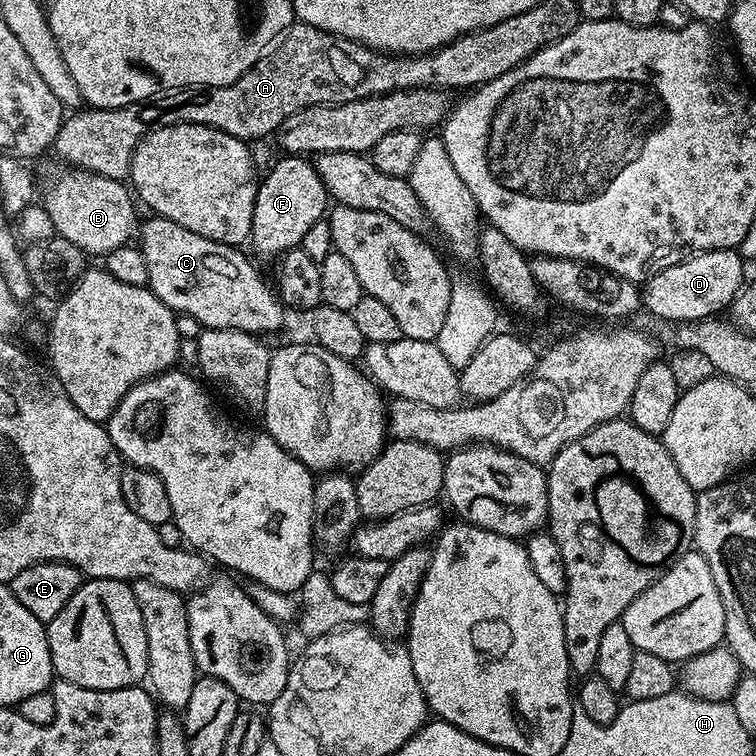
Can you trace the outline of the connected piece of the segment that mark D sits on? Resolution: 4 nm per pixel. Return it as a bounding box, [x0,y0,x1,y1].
[642,248,746,322]

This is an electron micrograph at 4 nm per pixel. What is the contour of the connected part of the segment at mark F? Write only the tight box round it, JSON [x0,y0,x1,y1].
[250,154,330,258]

